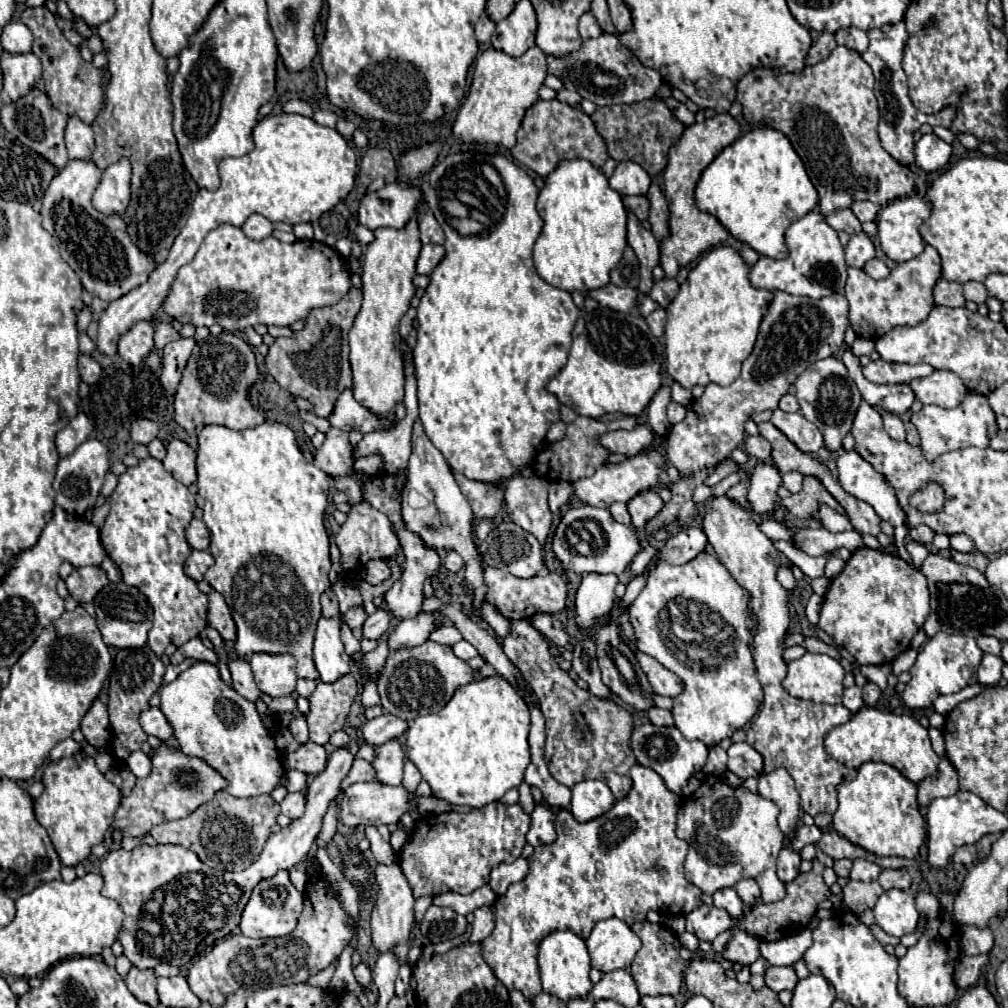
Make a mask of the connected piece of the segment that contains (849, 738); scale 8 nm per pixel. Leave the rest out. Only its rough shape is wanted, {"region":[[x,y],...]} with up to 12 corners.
{"region":[[862,707],[826,737],[854,769],[888,763],[912,783],[938,773],[928,731],[910,715]]}

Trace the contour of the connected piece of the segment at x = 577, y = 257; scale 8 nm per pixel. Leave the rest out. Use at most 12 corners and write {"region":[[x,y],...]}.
{"region":[[586,159],[538,197],[538,275],[584,297],[610,283],[626,207]]}

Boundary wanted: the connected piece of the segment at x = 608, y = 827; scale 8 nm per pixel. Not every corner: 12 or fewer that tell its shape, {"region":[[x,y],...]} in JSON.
{"region":[[654,769],[598,819],[554,819],[494,903],[484,959],[530,1001],[538,945],[688,915],[680,797]]}

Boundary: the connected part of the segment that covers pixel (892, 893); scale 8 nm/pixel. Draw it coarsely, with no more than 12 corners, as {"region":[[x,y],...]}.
{"region":[[884,891],[872,911],[876,925],[902,937],[916,929],[914,897]]}

